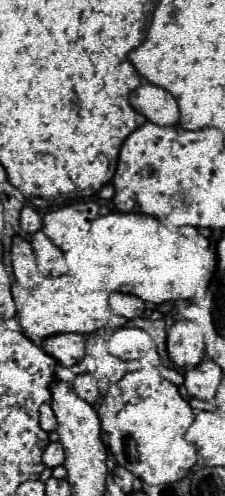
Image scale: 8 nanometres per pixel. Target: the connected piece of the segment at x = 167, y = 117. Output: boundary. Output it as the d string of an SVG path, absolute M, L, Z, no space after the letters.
M144 82L130 94L130 106L134 106L134 110L144 114L150 122L160 126L176 124L180 116L176 98L150 82Z

